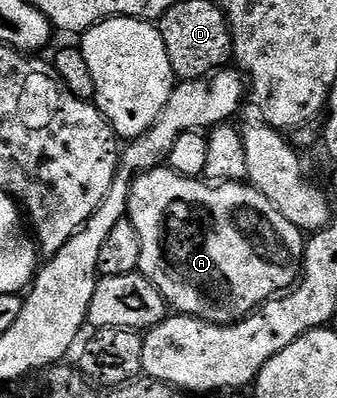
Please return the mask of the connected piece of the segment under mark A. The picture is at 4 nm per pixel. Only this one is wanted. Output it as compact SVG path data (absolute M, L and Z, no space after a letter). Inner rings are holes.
M161 166L149 172L140 173L132 181L127 219L132 221L134 230L138 230L138 242L142 246L138 269L140 275L147 278L164 295L165 301L182 316L196 316L200 320L209 320L212 324L236 324L256 311L261 304L271 300L273 296L287 292L289 288L295 285L302 272L304 245L306 243L305 233L290 222L286 222L286 218L282 218L282 214L278 214L274 202L270 202L270 198L266 198L266 194L262 194L247 182L208 183L200 178L179 176L172 168Z

